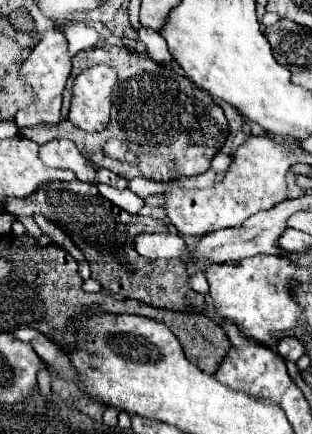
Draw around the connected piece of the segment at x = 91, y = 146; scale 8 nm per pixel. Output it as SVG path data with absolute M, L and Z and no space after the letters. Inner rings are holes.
M118 46L78 52L72 58L72 64L74 76L98 64L110 64L112 68L116 68L118 88L114 88L110 124L102 132L90 134L70 124L70 120L66 120L68 110L62 110L62 120L58 124L36 124L32 128L20 128L22 136L34 140L36 144L44 144L50 138L58 136L70 138L88 162L100 164L102 168L124 176L126 180L132 180L140 174L156 182L168 182L176 176L198 176L210 168L214 154L228 138L228 120L208 92L194 88L194 84L174 68L156 64L144 54L136 54ZM114 136L126 140L126 144L130 144L130 148L138 152L138 164L122 164L118 160L110 160L110 156L102 152L102 144L106 144L106 140Z

